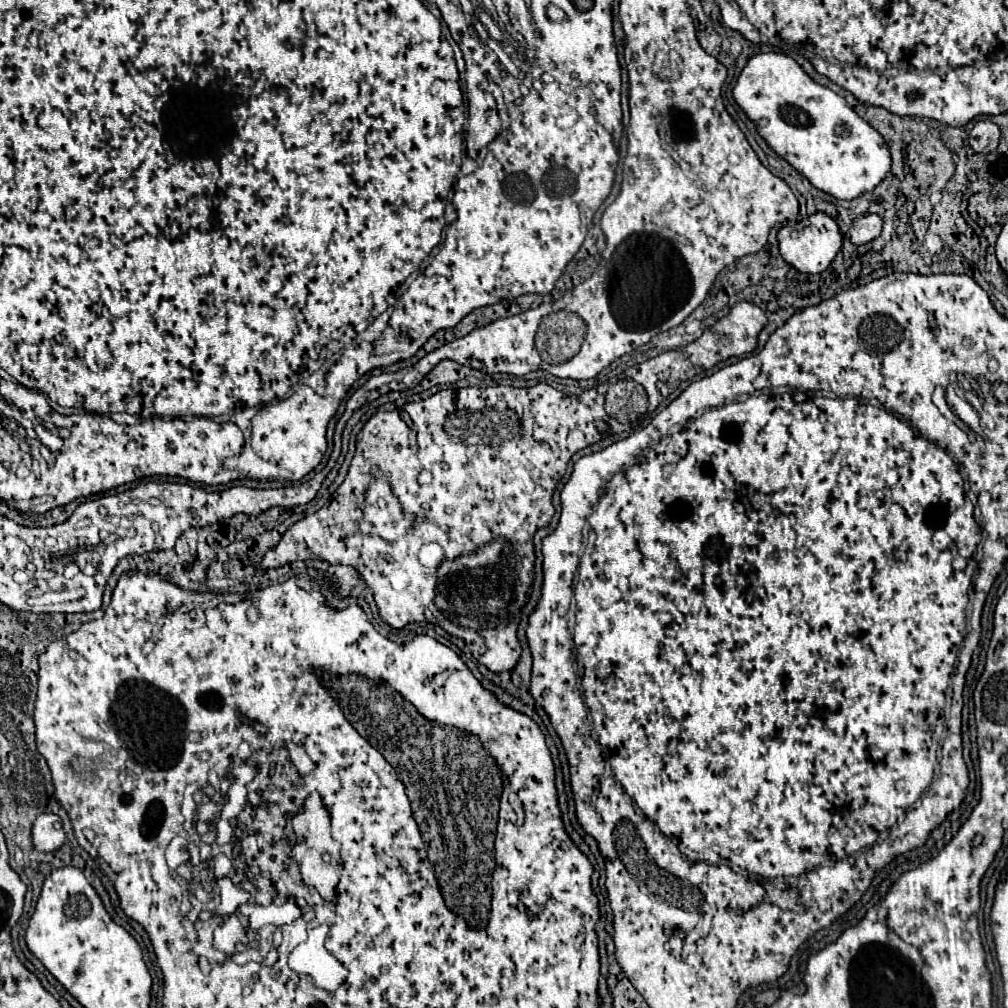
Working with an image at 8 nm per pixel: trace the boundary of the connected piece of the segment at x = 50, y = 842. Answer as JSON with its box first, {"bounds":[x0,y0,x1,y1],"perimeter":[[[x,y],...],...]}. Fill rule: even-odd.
{"bounds":[32,813,66,851],"perimeter":[[[42,813],[32,825],[32,841],[38,851],[56,851],[64,843],[66,833],[58,815]]]}

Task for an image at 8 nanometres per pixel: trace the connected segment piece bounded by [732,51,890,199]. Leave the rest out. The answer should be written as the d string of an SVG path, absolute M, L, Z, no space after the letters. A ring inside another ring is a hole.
M784 53L752 55L734 89L734 101L756 125L764 141L808 181L834 195L854 199L872 191L890 171L890 151L882 135L858 117L832 89L810 79L802 67Z

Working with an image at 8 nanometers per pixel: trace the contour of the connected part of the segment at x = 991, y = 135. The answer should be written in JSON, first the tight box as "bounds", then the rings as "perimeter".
{"bounds":[968,121,1000,155],"perimeter":[[[978,121],[968,133],[968,145],[982,155],[996,151],[1000,139],[1000,129],[990,121]]]}

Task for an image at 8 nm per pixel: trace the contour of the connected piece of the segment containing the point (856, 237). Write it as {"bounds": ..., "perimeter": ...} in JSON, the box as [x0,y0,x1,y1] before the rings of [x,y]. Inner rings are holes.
{"bounds":[848,213,882,245],"perimeter":[[[868,213],[868,215],[852,221],[848,235],[854,245],[864,245],[864,243],[876,239],[880,235],[880,231],[882,231],[882,217],[876,213]]]}

